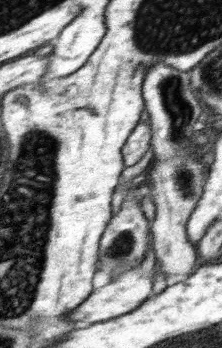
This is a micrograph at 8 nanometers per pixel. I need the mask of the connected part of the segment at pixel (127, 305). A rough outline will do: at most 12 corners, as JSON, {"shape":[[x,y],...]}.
{"shape":[[149,250],[138,268],[93,289],[65,314],[83,328],[131,312],[152,295],[157,263]]}

